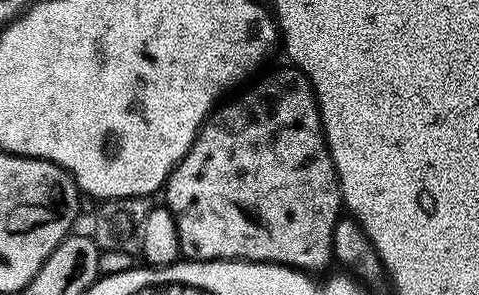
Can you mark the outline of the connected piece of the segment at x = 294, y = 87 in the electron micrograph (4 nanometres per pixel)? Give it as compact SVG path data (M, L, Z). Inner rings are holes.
M286 65L283 71L274 71L271 75L264 76L251 91L244 92L235 103L221 107L219 106L203 123L188 153L177 163L172 174L166 179L164 205L176 221L179 252L190 261L238 261L245 257L251 263L277 263L307 273L315 273L314 271L320 270L321 267L328 266L332 263L334 254L332 233L334 226L338 224L344 204L342 191L338 187L338 174L330 150L326 148L326 134L322 132L322 118L318 115L318 99L306 80L306 74L293 65Z

